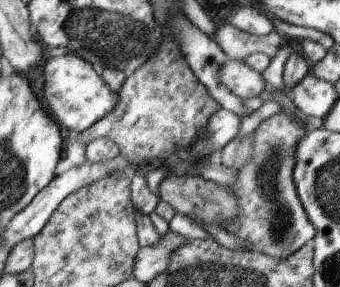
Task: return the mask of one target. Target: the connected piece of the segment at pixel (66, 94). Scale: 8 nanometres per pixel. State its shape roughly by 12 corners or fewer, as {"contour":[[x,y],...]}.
{"contour":[[75,54],[43,64],[45,111],[78,134],[117,103]]}

